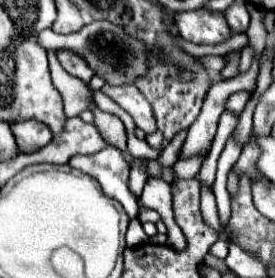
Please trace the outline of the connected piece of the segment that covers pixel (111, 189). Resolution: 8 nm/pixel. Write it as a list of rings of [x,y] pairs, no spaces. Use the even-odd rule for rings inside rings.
[[[106,147],[94,155],[76,155],[70,159],[70,167],[98,179],[102,191],[108,197],[116,199],[126,209],[130,219],[136,217],[136,201],[128,189],[130,165],[116,147]]]

